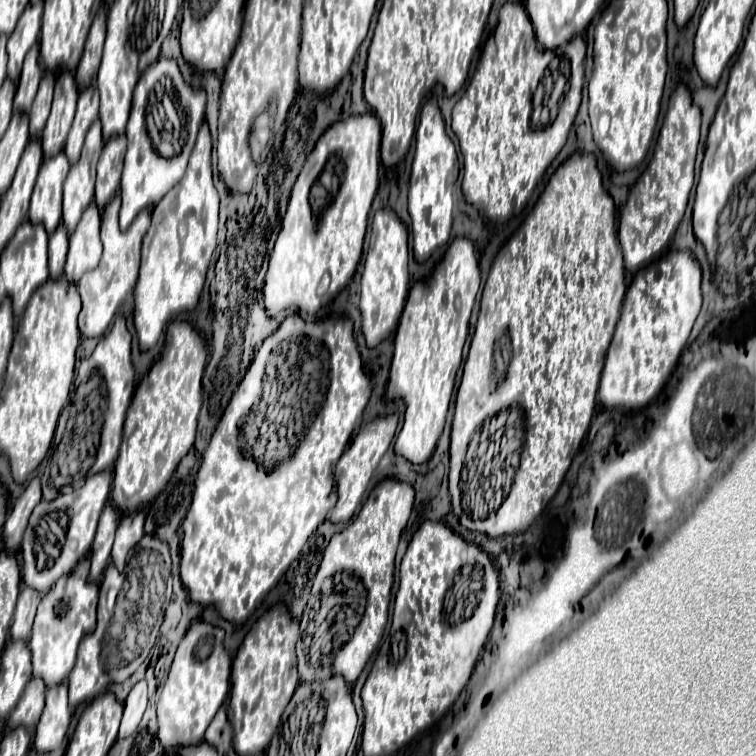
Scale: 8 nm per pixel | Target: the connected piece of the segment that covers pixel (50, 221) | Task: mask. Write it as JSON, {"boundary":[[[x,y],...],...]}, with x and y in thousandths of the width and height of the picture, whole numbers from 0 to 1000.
{"boundary":[[[83,200],[73,205],[73,210],[60,210],[41,258],[37,291],[41,295],[57,295],[65,308],[73,306],[81,292],[81,245],[89,234],[89,226],[91,213]]]}

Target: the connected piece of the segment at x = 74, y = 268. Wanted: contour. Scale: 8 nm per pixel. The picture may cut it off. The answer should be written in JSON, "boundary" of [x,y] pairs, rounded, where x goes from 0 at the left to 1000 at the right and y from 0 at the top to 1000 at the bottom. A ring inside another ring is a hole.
{"boundary":[[[120,266],[120,274],[115,274],[115,279],[110,279],[104,290],[104,300],[91,311],[86,366],[94,374],[102,374],[110,361],[126,356],[131,348],[131,340],[134,340],[131,290],[134,290],[134,282],[126,266]]]}

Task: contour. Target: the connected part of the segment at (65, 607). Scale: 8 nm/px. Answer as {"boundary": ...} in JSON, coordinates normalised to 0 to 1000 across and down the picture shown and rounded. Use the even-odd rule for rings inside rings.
{"boundary":[[[118,734],[99,747],[94,761],[83,763],[62,787],[57,787],[42,828],[38,858],[44,864],[44,893],[54,896],[62,909],[78,906],[89,898],[99,880],[102,856],[112,837],[126,835],[126,806],[128,806],[128,771],[115,769]],[[89,766],[89,769],[86,769]]]}

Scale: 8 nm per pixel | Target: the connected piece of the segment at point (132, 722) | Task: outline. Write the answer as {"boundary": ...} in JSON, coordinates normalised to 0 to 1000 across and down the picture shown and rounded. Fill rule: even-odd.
{"boundary":[[[184,901],[176,906],[173,917],[168,919],[165,930],[163,930],[163,951],[160,951],[160,962],[157,962],[157,975],[171,975],[179,970],[189,940],[194,935],[194,901]]]}

